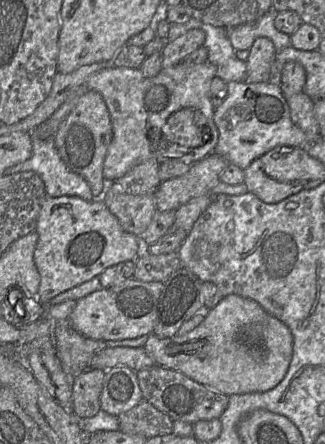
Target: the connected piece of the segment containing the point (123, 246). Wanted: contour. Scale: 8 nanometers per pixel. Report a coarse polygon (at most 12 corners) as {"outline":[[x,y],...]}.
{"outline":[[45,196],[36,300],[136,261],[141,237],[103,201]]}

